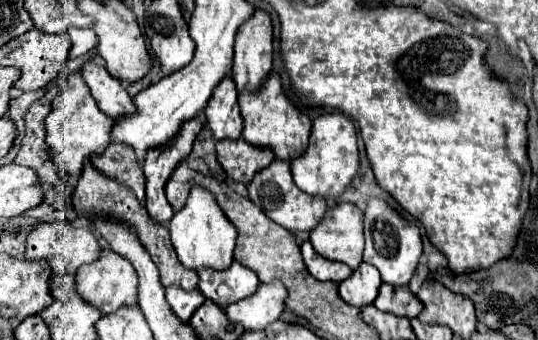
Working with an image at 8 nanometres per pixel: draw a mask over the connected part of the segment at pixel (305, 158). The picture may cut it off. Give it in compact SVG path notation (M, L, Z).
M342 113L320 115L314 121L312 135L310 135L308 149L304 155L290 162L293 180L308 195L320 195L324 199L338 199L358 171L358 145L356 145L356 131L350 119Z

